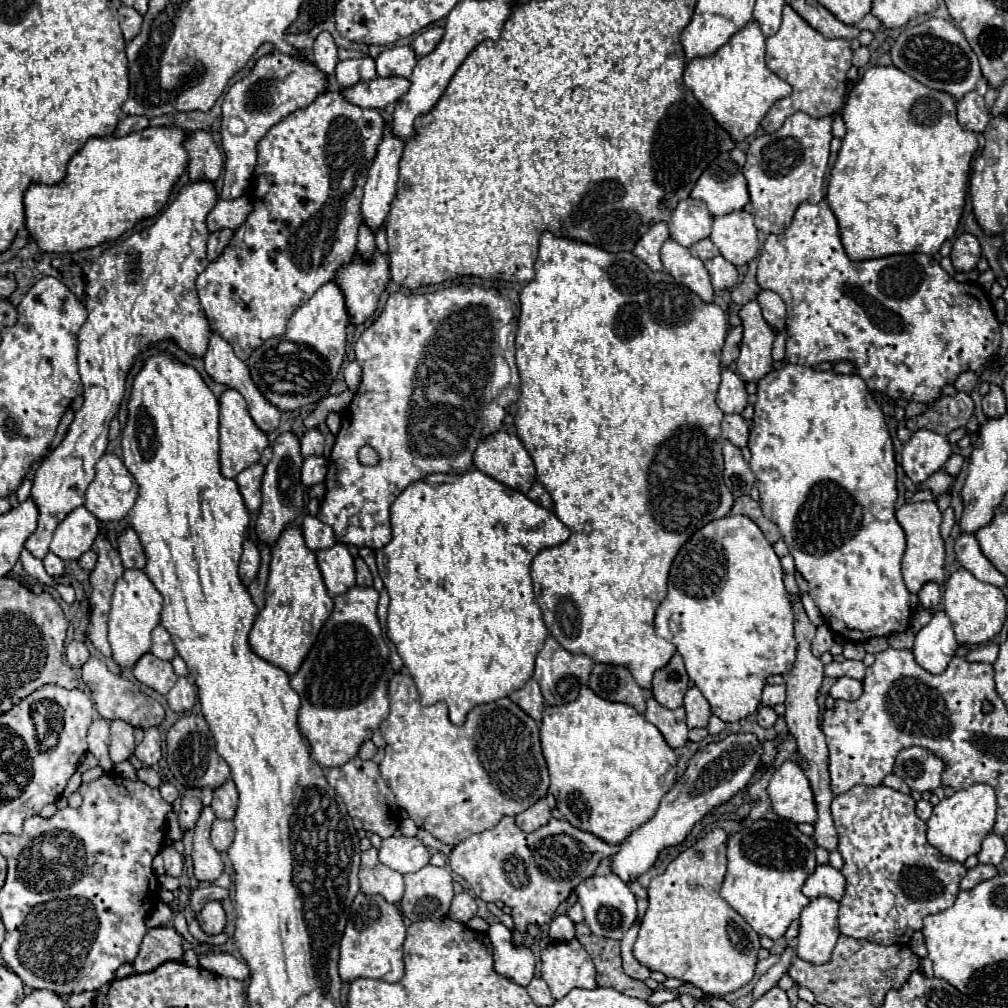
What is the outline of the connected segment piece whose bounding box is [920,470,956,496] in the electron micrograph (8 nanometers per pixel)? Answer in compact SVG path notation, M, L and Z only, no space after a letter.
M940 470L940 472L932 474L932 476L930 476L926 482L922 482L922 484L920 484L920 490L924 490L924 488L930 488L930 490L934 492L934 496L940 496L944 490L952 488L954 480L956 480L956 478L948 476L944 470Z

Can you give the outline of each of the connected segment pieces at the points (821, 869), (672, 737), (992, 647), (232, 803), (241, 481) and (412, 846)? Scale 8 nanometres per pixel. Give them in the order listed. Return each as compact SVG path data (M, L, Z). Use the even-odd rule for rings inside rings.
M816 866L814 874L808 876L808 880L806 880L802 894L808 896L810 900L826 896L826 898L840 902L844 890L846 890L846 880L840 870L836 870L832 866Z
M654 698L646 700L646 720L652 722L664 736L670 748L680 748L688 742L688 726L684 708L664 708Z
M984 644L984 646L978 646L978 648L972 648L968 654L966 654L966 660L968 662L986 662L986 664L992 664L998 656L998 646L996 644Z
M232 780L224 782L220 788L214 790L214 800L212 800L212 810L216 818L222 820L232 820L238 804L238 790Z
M252 464L246 470L242 470L236 476L236 482L240 486L240 494L244 496L244 504L250 512L258 512L262 498L260 498L260 486L262 486L262 476L264 476L264 464Z
M390 836L382 840L382 846L378 848L378 860L400 874L410 874L428 864L430 850L418 838Z

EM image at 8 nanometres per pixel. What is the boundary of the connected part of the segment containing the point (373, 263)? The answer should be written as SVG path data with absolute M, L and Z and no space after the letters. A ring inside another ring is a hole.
M374 250L374 254L370 258L362 258L360 254L354 254L354 258L346 264L340 266L334 274L334 282L338 284L338 288L344 294L344 302L346 302L346 310L350 316L350 324L364 324L378 308L378 300L380 294L386 290L386 284L390 280L390 262L388 256Z

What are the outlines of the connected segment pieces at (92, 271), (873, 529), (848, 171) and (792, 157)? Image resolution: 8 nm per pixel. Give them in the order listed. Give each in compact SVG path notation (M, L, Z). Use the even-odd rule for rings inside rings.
M194 182L186 184L178 198L160 214L156 224L150 228L132 234L122 244L108 248L102 256L94 258L84 266L86 276L86 308L88 320L78 332L78 366L84 384L84 404L76 412L74 422L68 428L66 438L54 448L40 464L32 482L32 500L38 508L38 528L26 540L26 550L30 550L36 558L44 558L48 554L48 546L56 526L74 510L84 504L84 492L88 484L94 480L94 466L98 458L106 452L108 446L108 426L116 416L120 402L124 398L126 374L134 364L136 354L144 352L148 344L174 338L178 346L194 356L204 356L208 340L210 340L210 324L200 306L196 292L196 278L208 266L206 258L206 240L210 236L206 228L206 216L218 202L216 188L212 182Z
M786 364L782 370L772 370L758 382L756 396L758 396L758 402L754 406L754 428L750 432L748 448L752 452L750 468L756 476L756 486L760 492L760 506L762 506L764 516L770 518L778 526L782 540L788 544L788 550L794 558L796 572L800 572L802 578L808 582L808 594L814 598L820 614L824 616L824 622L834 632L838 632L840 636L852 642L864 642L868 640L868 636L874 638L874 636L888 636L892 632L904 632L910 624L910 592L906 590L902 582L902 574L900 574L900 560L906 550L906 538L904 538L902 526L898 524L894 516L894 510L896 510L894 506L898 498L896 460L894 460L892 438L884 422L884 414L878 408L872 394L868 392L866 384L862 382L862 378L854 374L844 376L844 374L834 374L832 370L818 372L818 370L812 370L810 366Z
M874 66L866 70L860 82L852 88L850 96L846 98L844 104L844 122L846 122L846 136L842 138L842 148L838 152L836 164L832 166L830 172L830 182L826 190L826 202L830 204L836 220L838 220L838 230L842 238L842 246L848 254L850 260L870 260L870 258L884 258L890 254L912 254L912 252L922 252L922 254L936 254L942 246L942 242L950 240L958 228L958 220L962 216L962 208L966 202L966 190L968 190L968 176L970 176L970 162L974 152L978 150L976 134L964 130L958 120L956 120L956 102L950 94L930 90L916 82L912 76L904 74L902 70L894 66Z
M796 112L786 118L780 130L758 136L750 142L744 176L756 212L756 228L764 234L782 234L802 202L818 204L824 198L822 186L830 156L832 120L832 116L814 118L806 112Z

